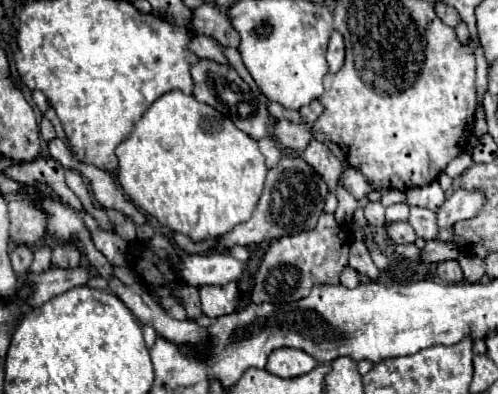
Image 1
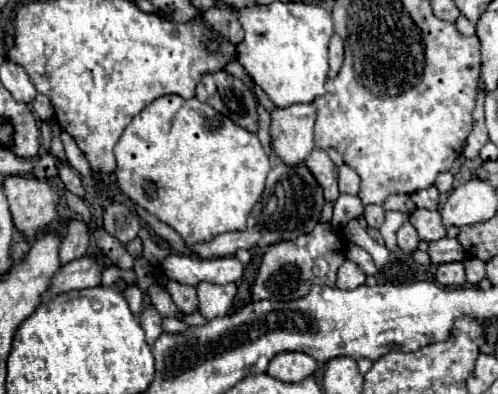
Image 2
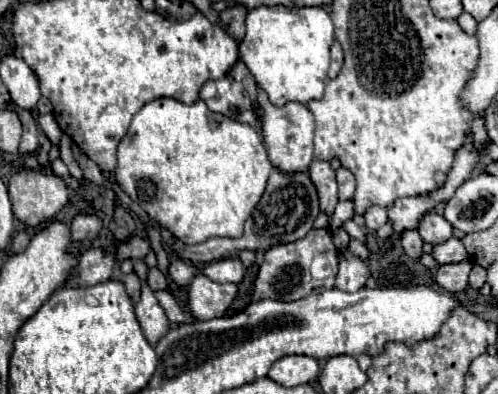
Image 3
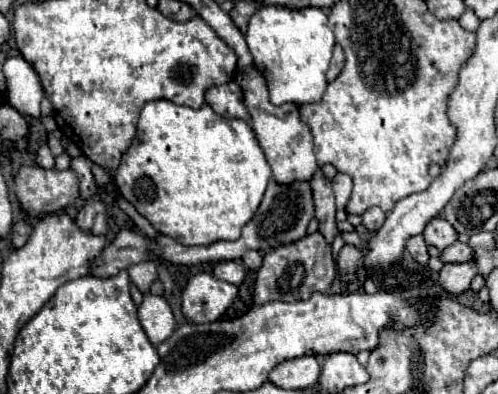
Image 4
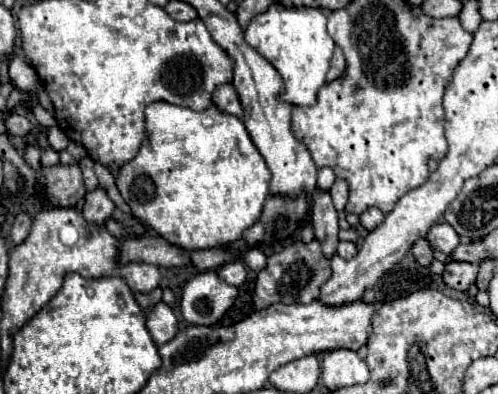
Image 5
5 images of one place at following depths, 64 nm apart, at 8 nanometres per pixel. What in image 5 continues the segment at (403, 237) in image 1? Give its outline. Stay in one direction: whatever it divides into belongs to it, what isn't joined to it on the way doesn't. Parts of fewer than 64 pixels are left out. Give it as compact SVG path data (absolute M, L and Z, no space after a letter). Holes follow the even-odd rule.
M418 240L414 246L412 246L412 252L414 252L414 258L422 264L422 266L430 266L432 260L434 260L434 250L432 246L428 244L428 240Z

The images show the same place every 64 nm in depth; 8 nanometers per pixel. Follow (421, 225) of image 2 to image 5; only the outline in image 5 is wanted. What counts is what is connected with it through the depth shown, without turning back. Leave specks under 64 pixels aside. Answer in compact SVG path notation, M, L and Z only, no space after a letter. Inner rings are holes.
M446 222L434 224L432 230L428 232L426 240L430 242L430 246L432 246L434 250L440 250L440 252L444 252L444 254L448 254L448 256L450 256L450 254L456 250L456 246L460 244L460 238L458 238L456 230L454 230L450 224L446 224Z

